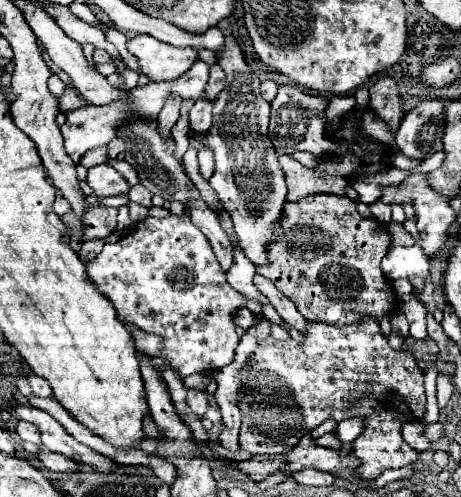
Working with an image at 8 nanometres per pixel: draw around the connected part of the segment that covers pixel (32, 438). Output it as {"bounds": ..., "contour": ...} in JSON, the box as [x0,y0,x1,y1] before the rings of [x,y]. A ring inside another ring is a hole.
{"bounds":[16,420,40,444],"contour":[[[18,420],[16,424],[16,432],[24,442],[32,442],[32,444],[40,444],[40,430],[34,424],[28,424],[24,420]]]}

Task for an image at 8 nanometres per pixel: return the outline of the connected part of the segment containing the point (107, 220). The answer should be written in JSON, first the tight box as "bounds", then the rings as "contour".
{"bounds":[82,208,118,242],"contour":[[[88,208],[82,216],[82,242],[105,239],[116,231],[118,208]]]}

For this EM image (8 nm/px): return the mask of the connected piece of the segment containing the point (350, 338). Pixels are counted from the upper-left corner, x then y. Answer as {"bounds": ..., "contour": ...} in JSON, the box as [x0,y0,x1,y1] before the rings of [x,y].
{"bounds":[238,316,426,480],"contour":[[[370,316],[348,326],[306,322],[306,340],[302,342],[294,342],[291,338],[280,341],[272,336],[260,340],[260,346],[248,358],[246,366],[240,370],[240,384],[242,388],[238,392],[238,408],[242,410],[242,426],[240,426],[242,448],[272,444],[264,448],[266,454],[286,454],[300,442],[302,436],[306,436],[310,430],[314,430],[328,418],[340,422],[344,418],[362,416],[366,420],[364,430],[352,442],[352,454],[360,458],[360,464],[354,470],[360,480],[374,480],[384,470],[402,468],[406,464],[420,460],[420,452],[410,448],[402,440],[400,432],[402,432],[402,424],[406,422],[406,416],[398,410],[390,394],[398,394],[406,402],[412,418],[422,418],[426,406],[424,374],[416,368],[414,354],[410,354],[408,350],[394,350],[384,338],[378,320],[372,320]]]}

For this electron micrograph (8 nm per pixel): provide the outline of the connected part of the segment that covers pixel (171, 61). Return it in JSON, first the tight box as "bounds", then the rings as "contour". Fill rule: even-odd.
{"bounds":[126,36,198,82],"contour":[[[134,36],[126,42],[130,54],[138,58],[140,72],[152,82],[172,82],[178,80],[196,60],[198,52],[194,48],[168,46],[152,36]]]}

